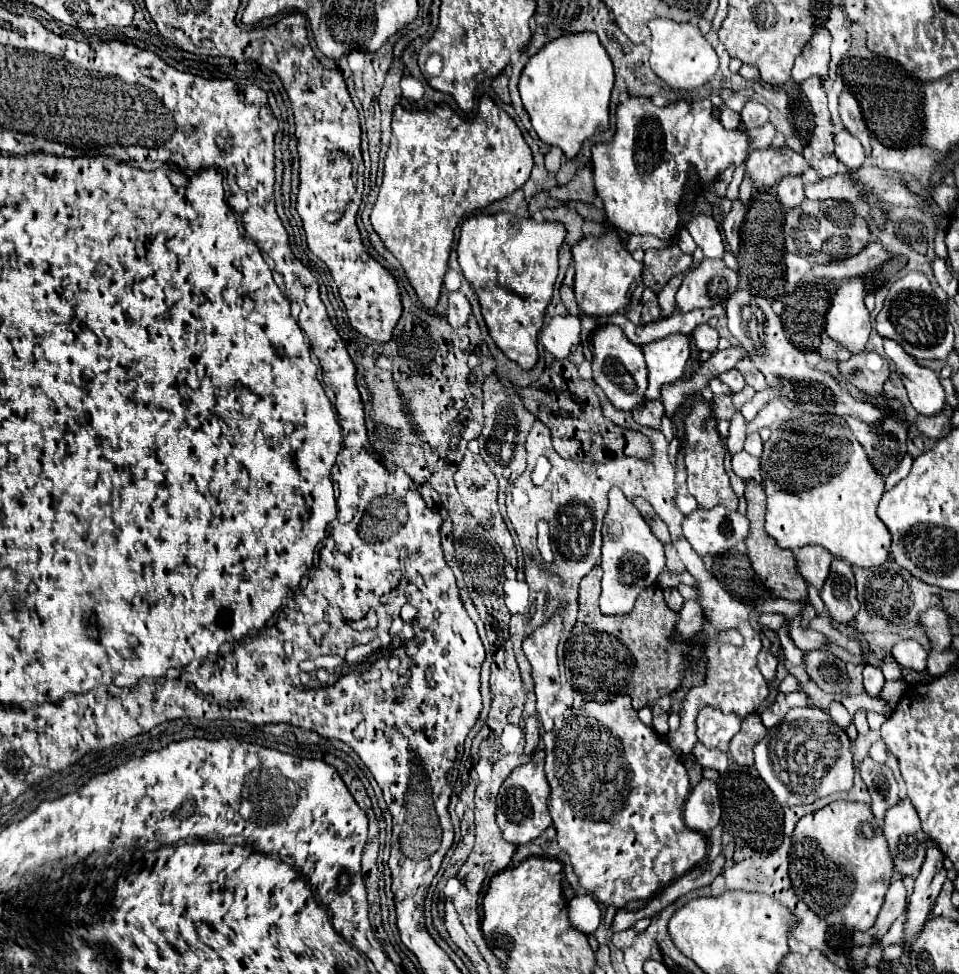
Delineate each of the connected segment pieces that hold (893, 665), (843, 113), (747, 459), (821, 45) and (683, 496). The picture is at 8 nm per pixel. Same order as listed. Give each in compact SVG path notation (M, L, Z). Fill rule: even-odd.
M886 655L884 657L884 665L882 665L882 673L884 673L884 677L886 677L886 681L894 681L894 679L902 679L902 675L900 675L900 665L890 657L890 655Z
M842 93L840 95L840 119L844 123L844 127L854 135L858 137L858 141L864 145L866 149L866 155L872 153L872 145L870 145L870 133L862 121L862 113L860 113L860 107L856 103L856 99L850 95L850 93Z
M744 449L738 451L738 453L732 457L732 469L734 469L734 473L736 473L738 477L742 477L744 481L748 481L748 479L762 481L758 459L752 457L750 453L746 453Z
M818 27L794 63L792 69L794 81L801 84L811 76L828 81L828 61L830 61L830 33L826 27Z
M678 493L678 495L676 495L676 499L674 499L674 503L676 503L676 507L678 507L684 515L688 515L688 513L690 513L690 511L694 511L694 509L698 509L696 499L694 499L694 497L690 497L688 493Z

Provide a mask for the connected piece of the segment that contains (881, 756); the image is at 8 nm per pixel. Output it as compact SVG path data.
M876 741L876 743L870 747L868 755L870 755L876 763L884 763L884 761L886 761L886 745L884 745L884 741Z

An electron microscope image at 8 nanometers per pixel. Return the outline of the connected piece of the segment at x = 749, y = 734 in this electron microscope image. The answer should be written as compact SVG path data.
M758 713L748 715L741 723L740 730L730 741L729 753L735 763L750 767L754 763L753 747L766 735L766 727Z

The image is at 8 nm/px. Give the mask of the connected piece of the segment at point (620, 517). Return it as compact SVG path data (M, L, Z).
M618 487L608 495L610 505L604 517L602 529L602 595L600 609L606 615L624 615L634 607L636 597L642 589L656 583L660 571L664 569L664 545L652 535L650 527L644 523L638 509L628 501Z

